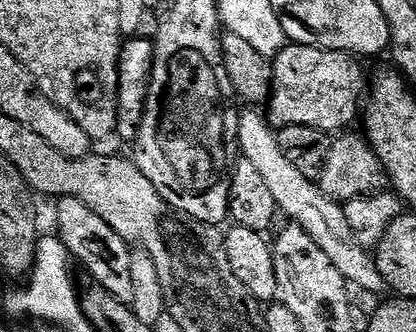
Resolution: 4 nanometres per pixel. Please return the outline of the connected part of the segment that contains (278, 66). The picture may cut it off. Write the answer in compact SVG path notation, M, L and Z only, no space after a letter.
M288 44L273 60L275 85L271 88L271 97L265 106L265 117L272 127L312 126L318 130L342 131L351 121L358 119L365 95L369 90L369 74L363 71L358 57L343 54L339 50L323 50L320 46L300 46Z

